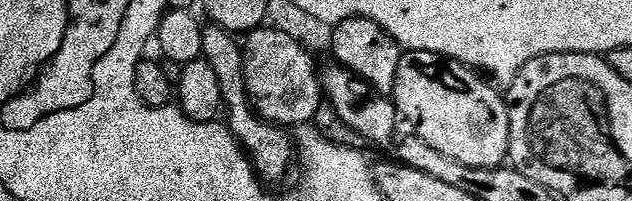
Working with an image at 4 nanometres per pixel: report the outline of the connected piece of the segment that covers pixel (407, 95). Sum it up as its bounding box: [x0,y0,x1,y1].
[393,51,511,169]

